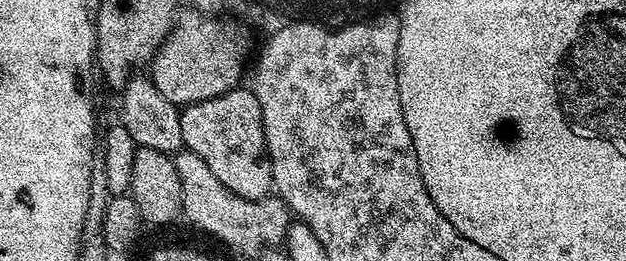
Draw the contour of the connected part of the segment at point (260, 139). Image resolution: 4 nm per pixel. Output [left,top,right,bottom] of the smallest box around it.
[180,87,273,201]

